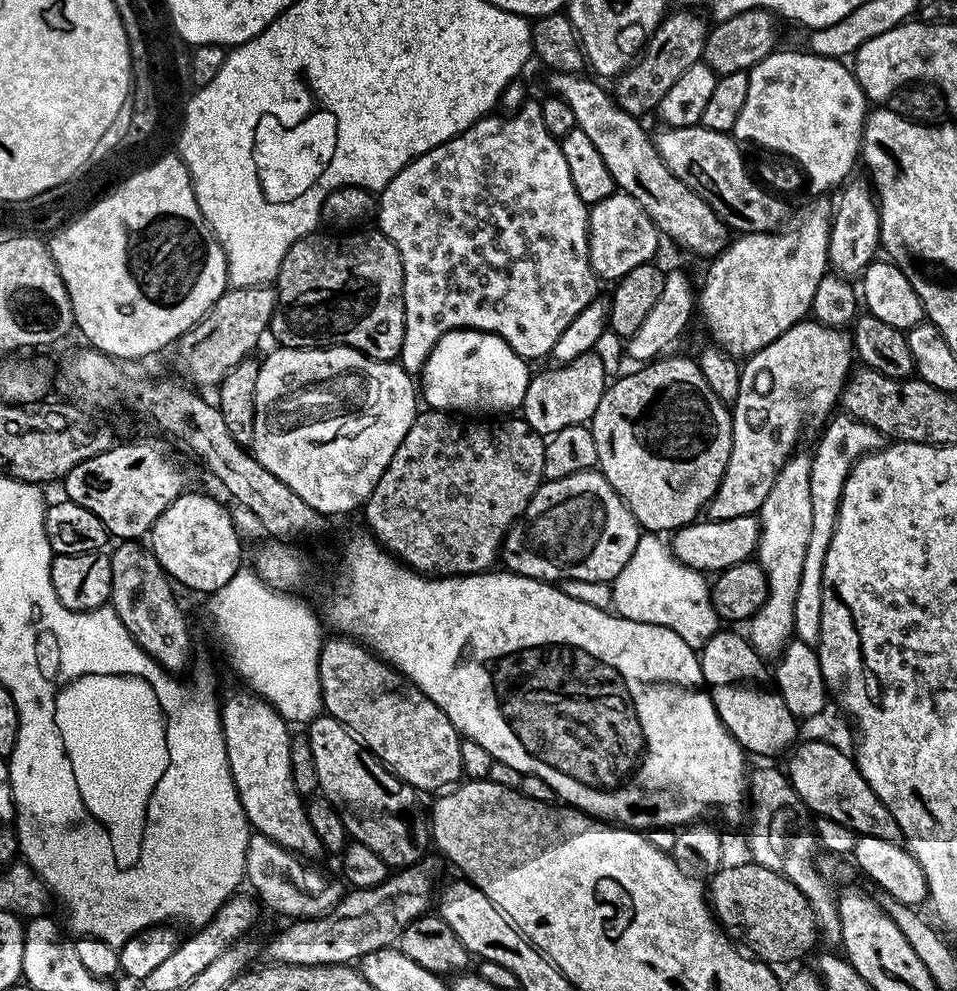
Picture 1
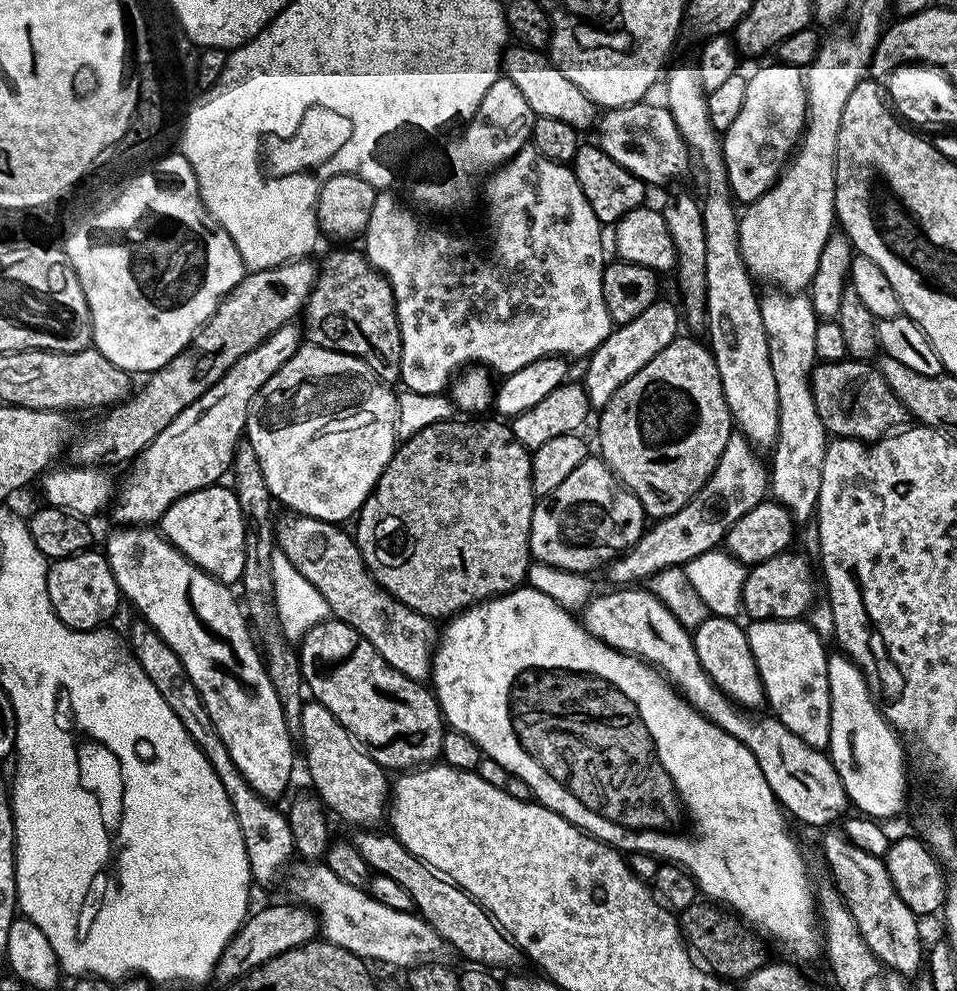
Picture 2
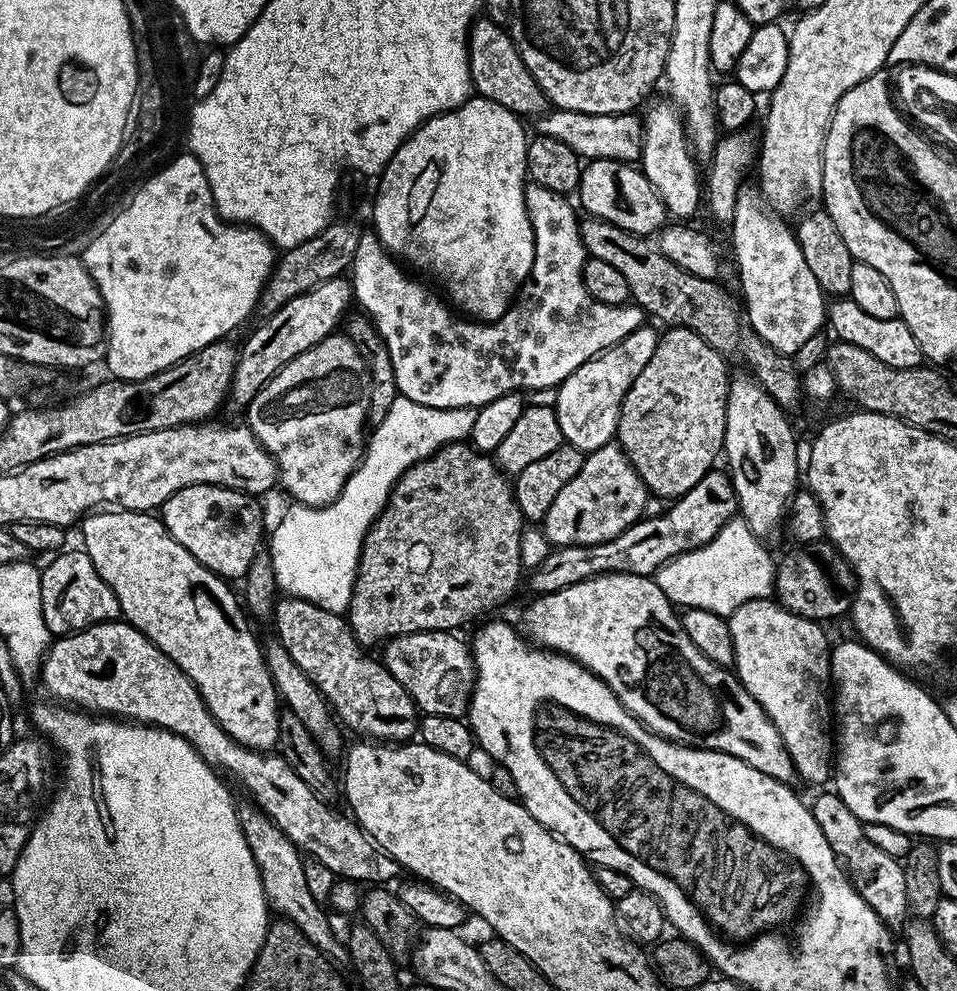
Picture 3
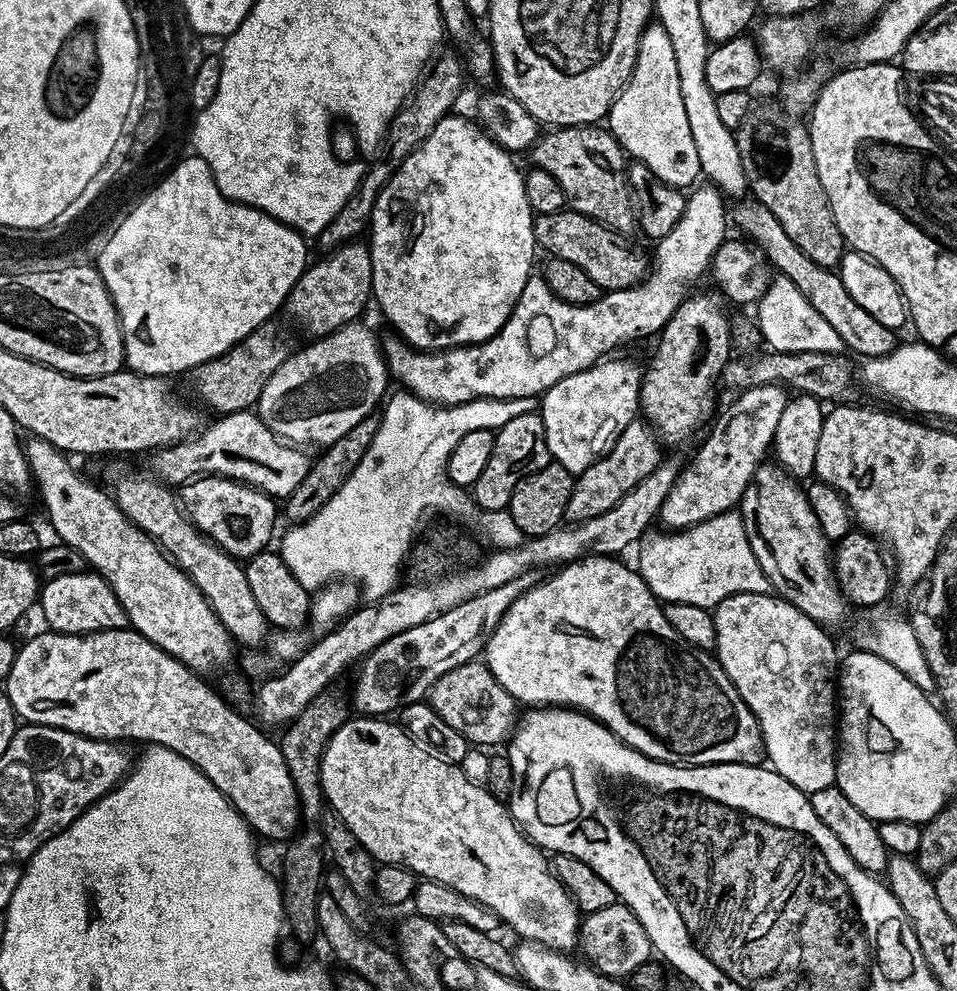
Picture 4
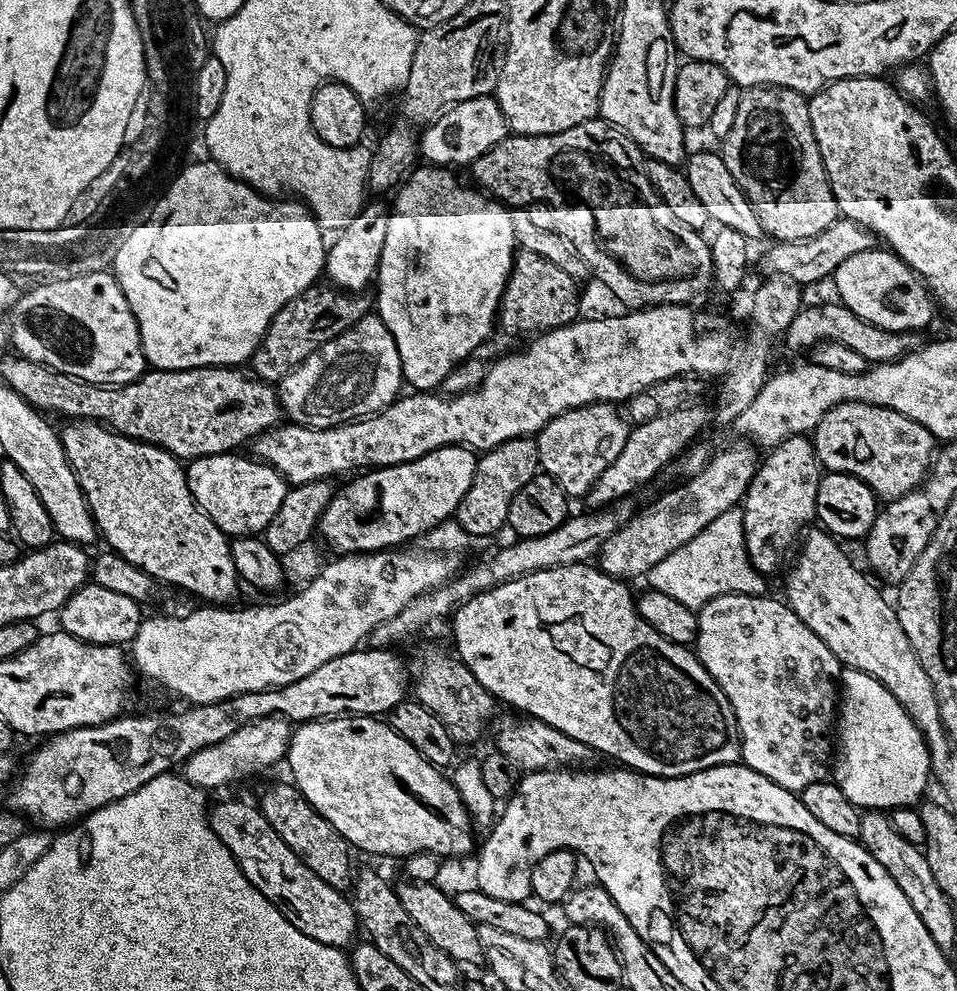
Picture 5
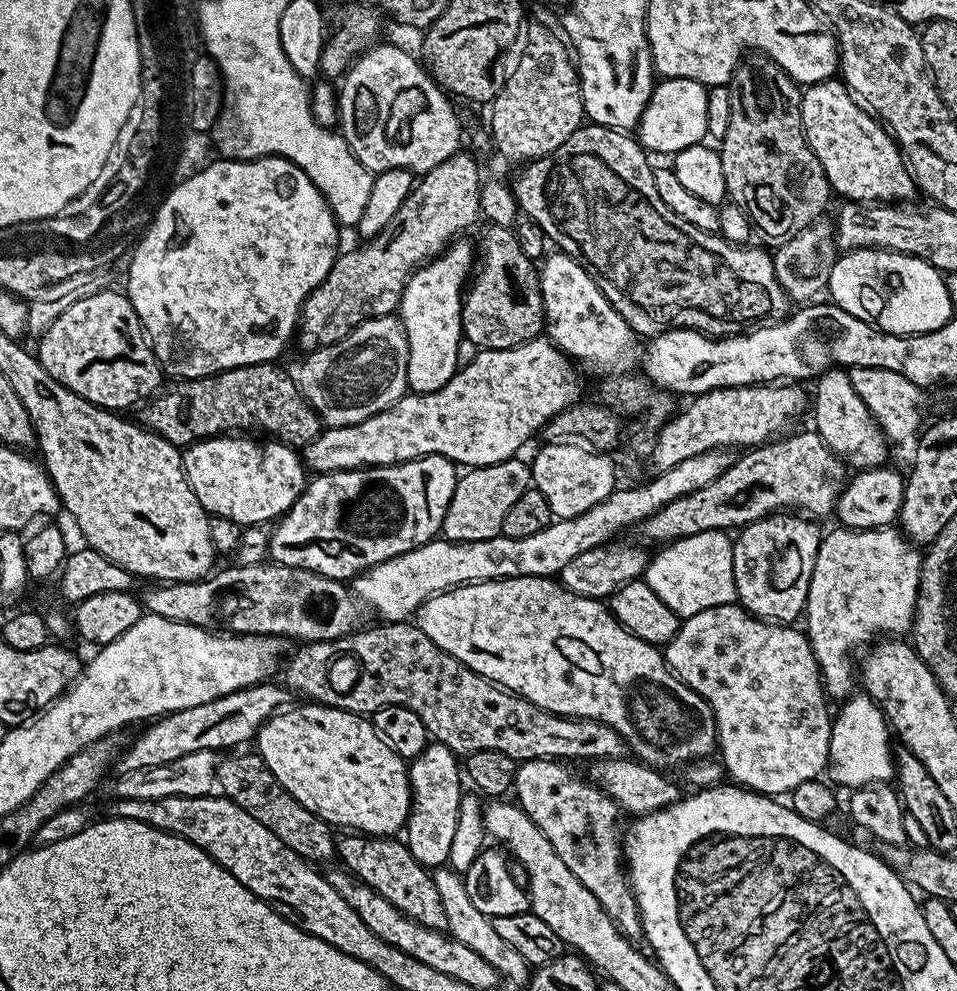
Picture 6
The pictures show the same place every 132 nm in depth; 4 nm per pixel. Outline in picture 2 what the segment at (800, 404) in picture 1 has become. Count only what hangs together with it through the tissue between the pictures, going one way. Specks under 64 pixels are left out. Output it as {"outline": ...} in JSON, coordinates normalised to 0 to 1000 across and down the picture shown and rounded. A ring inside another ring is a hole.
{"outline":[[[766,442],[759,446],[750,470],[734,490],[734,494],[708,519],[687,524],[685,529],[676,534],[662,552],[645,561],[634,570],[636,590],[665,591],[692,576],[694,573],[710,573],[739,557],[758,544],[762,533],[771,527],[788,511],[799,504],[805,492],[805,476],[793,464],[791,453],[776,442]]]}

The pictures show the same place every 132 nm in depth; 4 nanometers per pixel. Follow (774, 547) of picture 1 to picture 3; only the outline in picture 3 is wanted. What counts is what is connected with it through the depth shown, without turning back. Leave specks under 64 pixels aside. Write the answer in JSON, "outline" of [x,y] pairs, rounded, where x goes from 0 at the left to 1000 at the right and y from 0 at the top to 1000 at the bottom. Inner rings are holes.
{"outline":[[[774,189],[769,198],[769,206],[765,210],[765,254],[769,257],[769,274],[773,277],[773,295],[777,298],[775,311],[780,322],[793,339],[809,353],[820,357],[830,356],[840,345],[862,328],[863,296],[855,289],[855,281],[842,268],[842,260],[838,260],[836,246],[832,243],[832,235],[818,226],[816,219],[803,209],[793,189]]]}

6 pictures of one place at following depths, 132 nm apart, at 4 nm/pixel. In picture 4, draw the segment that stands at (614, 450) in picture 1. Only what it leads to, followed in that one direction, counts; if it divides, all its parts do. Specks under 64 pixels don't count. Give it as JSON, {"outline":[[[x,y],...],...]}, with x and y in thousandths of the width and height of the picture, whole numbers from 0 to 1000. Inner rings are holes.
{"outline":[[[723,297],[711,306],[700,325],[696,325],[696,329],[688,336],[690,348],[687,349],[677,371],[675,367],[675,374],[669,384],[669,416],[695,449],[713,447],[735,424],[745,423],[744,415],[748,412],[748,386],[753,386],[757,371],[767,355],[763,323],[762,320],[757,320],[755,315],[759,307],[751,298],[748,299]]]}

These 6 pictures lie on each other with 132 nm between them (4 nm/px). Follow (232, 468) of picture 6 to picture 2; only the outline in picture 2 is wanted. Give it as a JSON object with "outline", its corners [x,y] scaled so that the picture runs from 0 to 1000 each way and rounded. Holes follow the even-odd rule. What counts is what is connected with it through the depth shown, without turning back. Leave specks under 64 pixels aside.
{"outline":[[[223,490],[186,503],[165,526],[166,536],[201,569],[218,577],[225,585],[242,591],[253,579],[261,548],[257,518],[241,491]]]}

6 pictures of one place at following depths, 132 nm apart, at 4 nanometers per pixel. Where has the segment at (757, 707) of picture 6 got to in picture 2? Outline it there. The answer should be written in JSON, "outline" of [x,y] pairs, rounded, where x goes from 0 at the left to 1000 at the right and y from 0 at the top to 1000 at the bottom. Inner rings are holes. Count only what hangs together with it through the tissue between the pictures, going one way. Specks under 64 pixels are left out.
{"outline":[[[843,625],[786,626],[780,634],[784,656],[796,684],[801,713],[838,749],[861,757],[867,745],[866,655]]]}

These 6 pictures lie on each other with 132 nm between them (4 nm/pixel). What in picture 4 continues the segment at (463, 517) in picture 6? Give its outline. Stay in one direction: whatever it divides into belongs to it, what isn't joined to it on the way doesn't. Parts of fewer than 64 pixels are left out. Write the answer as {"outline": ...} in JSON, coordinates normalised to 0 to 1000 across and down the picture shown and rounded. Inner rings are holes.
{"outline":[[[563,415],[541,418],[541,422],[533,422],[533,426],[517,433],[517,437],[518,445],[516,454],[512,454],[512,466],[508,466],[508,474],[504,474],[495,489],[497,512],[503,517],[528,516],[533,507],[533,498],[537,498],[537,490],[541,490],[545,482],[558,478],[558,474],[566,474],[566,470],[577,464],[571,450],[571,430]]]}

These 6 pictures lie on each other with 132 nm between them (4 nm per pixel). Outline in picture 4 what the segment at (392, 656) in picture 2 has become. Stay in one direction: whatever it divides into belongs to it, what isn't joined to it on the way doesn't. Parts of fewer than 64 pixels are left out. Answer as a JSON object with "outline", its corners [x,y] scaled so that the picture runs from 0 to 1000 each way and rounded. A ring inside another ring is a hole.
{"outline":[[[496,665],[466,680],[447,697],[446,709],[493,753],[522,751],[534,744],[541,730],[541,707],[512,680],[510,671]]]}

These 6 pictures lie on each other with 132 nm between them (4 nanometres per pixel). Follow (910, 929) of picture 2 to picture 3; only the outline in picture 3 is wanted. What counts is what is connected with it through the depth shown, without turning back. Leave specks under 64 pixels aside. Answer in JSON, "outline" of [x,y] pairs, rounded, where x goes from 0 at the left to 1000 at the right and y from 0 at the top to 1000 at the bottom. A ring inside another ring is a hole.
{"outline":[[[861,797],[853,808],[847,808],[846,814],[851,821],[851,829],[863,842],[863,850],[867,850],[867,858],[877,867],[885,885],[894,896],[894,901],[902,906],[905,914],[917,922],[917,926],[923,932],[929,934],[944,933],[950,923],[950,914],[947,902],[947,882],[945,873],[939,867],[930,862],[924,861],[918,854],[913,854],[909,850],[909,845],[905,843],[903,828],[898,827],[880,809],[880,805],[871,797]]]}

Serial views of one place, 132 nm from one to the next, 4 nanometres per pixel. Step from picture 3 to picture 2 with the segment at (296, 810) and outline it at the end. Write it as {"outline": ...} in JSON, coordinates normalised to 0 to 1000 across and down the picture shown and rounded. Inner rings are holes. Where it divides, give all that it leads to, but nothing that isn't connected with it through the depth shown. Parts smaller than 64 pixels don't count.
{"outline":[[[376,838],[370,844],[370,853],[374,862],[382,869],[386,877],[396,884],[406,884],[428,902],[434,919],[438,921],[454,939],[459,942],[469,958],[482,961],[486,970],[503,975],[509,975],[514,979],[539,979],[544,975],[545,962],[535,946],[514,927],[514,923],[487,898],[483,898],[473,888],[460,883],[456,877],[450,876],[445,869],[439,868],[416,845],[397,838]]]}

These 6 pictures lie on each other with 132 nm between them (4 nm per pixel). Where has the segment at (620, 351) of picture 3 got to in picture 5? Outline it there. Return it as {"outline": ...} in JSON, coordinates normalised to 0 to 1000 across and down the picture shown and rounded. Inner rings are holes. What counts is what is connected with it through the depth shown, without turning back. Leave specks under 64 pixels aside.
{"outline":[[[635,406],[597,412],[595,416],[580,420],[559,441],[567,479],[579,482],[595,503],[613,502],[625,478],[629,478],[629,474],[633,474],[654,450],[657,425],[639,412],[643,411]]]}

